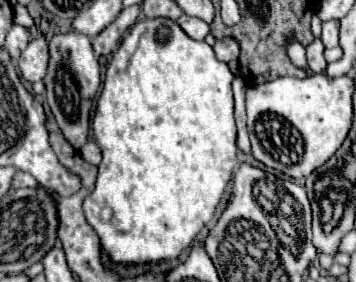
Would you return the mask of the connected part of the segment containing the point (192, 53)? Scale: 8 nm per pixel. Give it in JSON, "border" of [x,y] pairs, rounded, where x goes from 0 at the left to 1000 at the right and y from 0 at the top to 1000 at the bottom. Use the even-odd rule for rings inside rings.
{"border":[[[416,67],[388,74],[360,124],[343,138],[331,181],[320,181],[315,216],[298,245],[292,309],[281,330],[281,351],[270,365],[270,401],[258,415],[258,465],[270,486],[270,507],[287,528],[287,578],[275,585],[275,642],[270,670],[242,699],[236,713],[236,755],[258,812],[275,826],[281,862],[292,876],[292,897],[309,904],[320,933],[438,933],[449,918],[489,918],[517,883],[534,876],[545,840],[562,826],[562,812],[601,770],[601,748],[629,691],[629,670],[652,628],[652,606],[669,578],[663,564],[663,443],[657,443],[657,351],[652,351],[652,287],[657,259],[646,238],[607,209],[601,174],[579,145],[534,138],[511,96],[483,67]]]}

